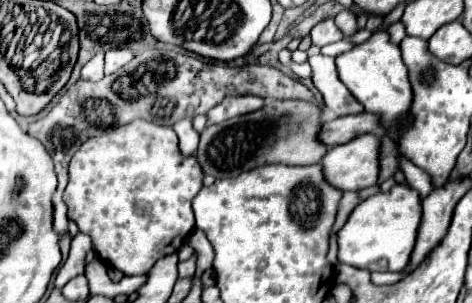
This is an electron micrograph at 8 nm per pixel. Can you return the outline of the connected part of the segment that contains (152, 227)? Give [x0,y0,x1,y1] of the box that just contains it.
[64,119,204,275]

